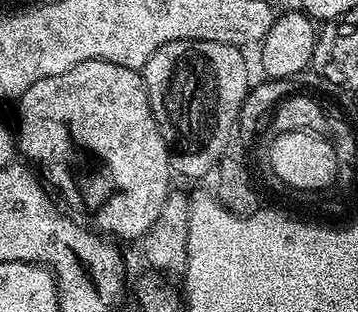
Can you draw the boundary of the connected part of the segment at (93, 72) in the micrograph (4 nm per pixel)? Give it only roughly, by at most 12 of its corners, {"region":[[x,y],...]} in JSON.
{"region":[[140,70],[17,98],[18,152],[94,232],[149,232],[173,174]]}

